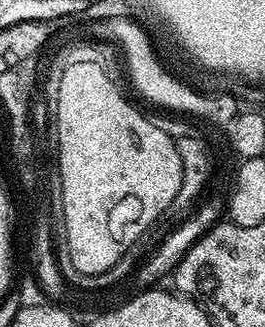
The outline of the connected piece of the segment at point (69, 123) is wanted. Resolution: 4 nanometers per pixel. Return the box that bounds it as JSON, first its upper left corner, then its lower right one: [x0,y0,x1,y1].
[55,65,183,274]

